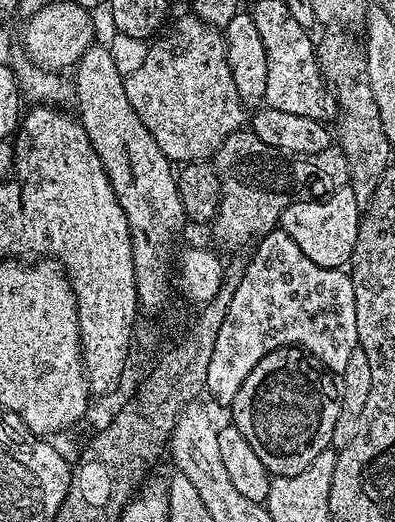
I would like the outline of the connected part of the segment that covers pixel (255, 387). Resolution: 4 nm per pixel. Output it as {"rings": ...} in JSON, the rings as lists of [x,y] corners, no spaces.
{"rings":[[[282,346],[273,352],[269,352],[259,361],[257,368],[253,368],[249,372],[249,376],[245,376],[245,384],[241,384],[241,388],[237,388],[237,396],[232,400],[229,407],[229,413],[231,413],[230,421],[241,432],[241,436],[245,436],[245,440],[249,440],[249,448],[253,448],[253,452],[257,452],[257,457],[261,459],[261,464],[265,464],[268,474],[277,478],[297,476],[297,472],[305,472],[305,468],[309,468],[309,464],[313,463],[313,460],[316,460],[321,452],[327,450],[331,446],[333,428],[337,425],[340,389],[341,386],[337,381],[336,375],[328,370],[327,367],[315,361],[306,350],[297,346]]]}

